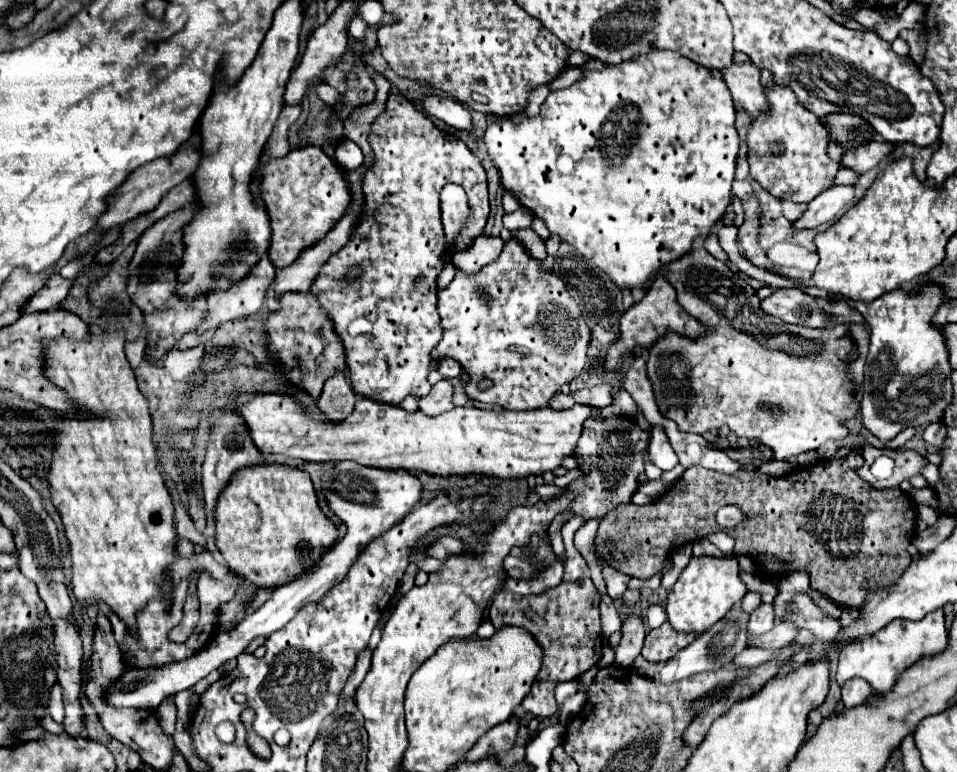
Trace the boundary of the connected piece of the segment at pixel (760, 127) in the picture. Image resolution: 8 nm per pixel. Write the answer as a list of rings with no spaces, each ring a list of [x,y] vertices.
[[[765,87],[765,97],[769,113],[753,119],[747,131],[749,175],[777,199],[809,203],[831,187],[839,171],[839,163],[827,155],[827,131],[821,121],[795,99],[789,87]]]

